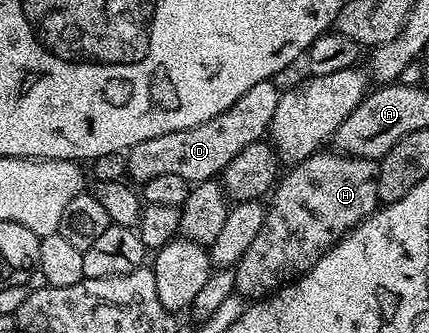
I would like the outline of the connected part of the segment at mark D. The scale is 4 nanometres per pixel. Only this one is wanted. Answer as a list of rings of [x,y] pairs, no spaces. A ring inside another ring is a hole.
[[[271,80],[254,84],[239,96],[239,100],[235,100],[235,104],[231,104],[231,108],[219,112],[219,116],[203,124],[195,124],[195,128],[151,136],[151,140],[135,144],[127,154],[128,177],[137,184],[151,180],[151,176],[164,175],[183,176],[183,180],[190,184],[216,179],[227,164],[247,148],[247,144],[255,144],[268,135],[271,116],[275,116],[281,95]]]

